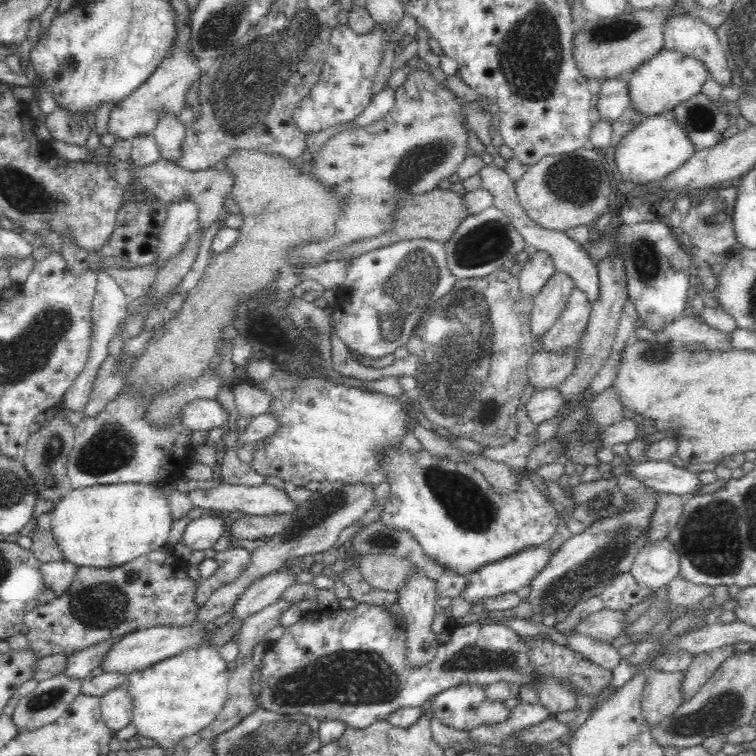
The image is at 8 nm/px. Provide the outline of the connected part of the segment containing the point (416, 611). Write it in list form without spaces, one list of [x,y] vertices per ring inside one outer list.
[[[416,570],[414,574],[408,576],[408,580],[402,588],[398,589],[398,603],[403,612],[403,618],[406,619],[406,660],[414,666],[422,666],[426,662],[430,662],[432,658],[436,657],[438,649],[437,640],[434,639],[435,634],[432,633],[432,622],[435,618],[435,614],[439,611],[436,605],[436,584],[435,581],[429,579],[429,577],[422,571]]]

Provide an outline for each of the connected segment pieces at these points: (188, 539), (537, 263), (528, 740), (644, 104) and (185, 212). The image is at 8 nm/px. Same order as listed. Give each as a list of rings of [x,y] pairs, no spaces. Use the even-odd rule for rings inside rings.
[[[204,516],[188,523],[177,546],[190,547],[192,550],[212,548],[222,535],[227,535],[228,519]]]
[[[542,251],[532,253],[520,268],[521,271],[517,277],[520,293],[524,297],[532,298],[542,290],[548,279],[556,272],[550,255]]]
[[[546,719],[538,724],[523,728],[522,730],[513,733],[513,736],[518,736],[522,739],[523,744],[548,744],[553,740],[559,740],[564,736],[570,736],[574,730],[571,723],[562,723],[555,719]]]
[[[663,48],[633,69],[630,79],[626,82],[628,95],[630,95],[630,108],[636,109],[644,117],[670,113],[678,102],[684,102],[696,96],[708,76],[709,72],[702,61],[693,56]]]
[[[191,199],[167,205],[167,219],[158,235],[155,260],[158,268],[188,242],[188,236],[199,228],[199,208]]]

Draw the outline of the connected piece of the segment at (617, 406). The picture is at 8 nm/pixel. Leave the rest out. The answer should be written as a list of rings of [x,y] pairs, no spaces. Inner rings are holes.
[[[606,388],[586,406],[589,422],[596,424],[599,429],[621,422],[627,416],[623,410],[619,395],[614,388]]]

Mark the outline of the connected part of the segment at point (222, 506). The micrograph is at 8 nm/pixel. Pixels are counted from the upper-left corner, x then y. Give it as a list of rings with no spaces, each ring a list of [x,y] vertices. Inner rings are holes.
[[[221,482],[216,488],[210,490],[195,489],[188,493],[193,507],[205,508],[208,510],[218,510],[220,512],[239,512],[244,515],[253,516],[270,516],[276,514],[288,514],[292,516],[298,505],[291,500],[288,494],[287,487],[278,484],[277,482],[264,482],[260,486],[238,486]]]

